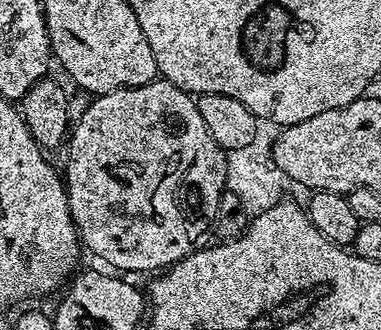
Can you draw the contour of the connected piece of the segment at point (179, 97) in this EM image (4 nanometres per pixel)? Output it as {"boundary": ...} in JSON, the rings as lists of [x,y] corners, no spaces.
{"boundary":[[[156,78],[150,80],[145,86],[118,88],[107,92],[104,96],[95,96],[70,129],[69,148],[71,144],[71,153],[67,156],[65,183],[75,231],[86,251],[88,248],[97,259],[104,260],[105,263],[112,264],[115,268],[120,268],[120,273],[151,272],[150,274],[155,274],[160,270],[170,268],[172,264],[176,264],[177,261],[183,260],[189,253],[195,251],[200,243],[199,236],[206,234],[207,227],[210,229],[215,217],[219,215],[221,194],[227,187],[227,153],[221,146],[217,146],[217,142],[213,142],[213,134],[209,134],[209,130],[205,130],[205,121],[201,118],[201,110],[197,110],[195,101],[196,97],[192,93],[182,92],[168,80]]]}

